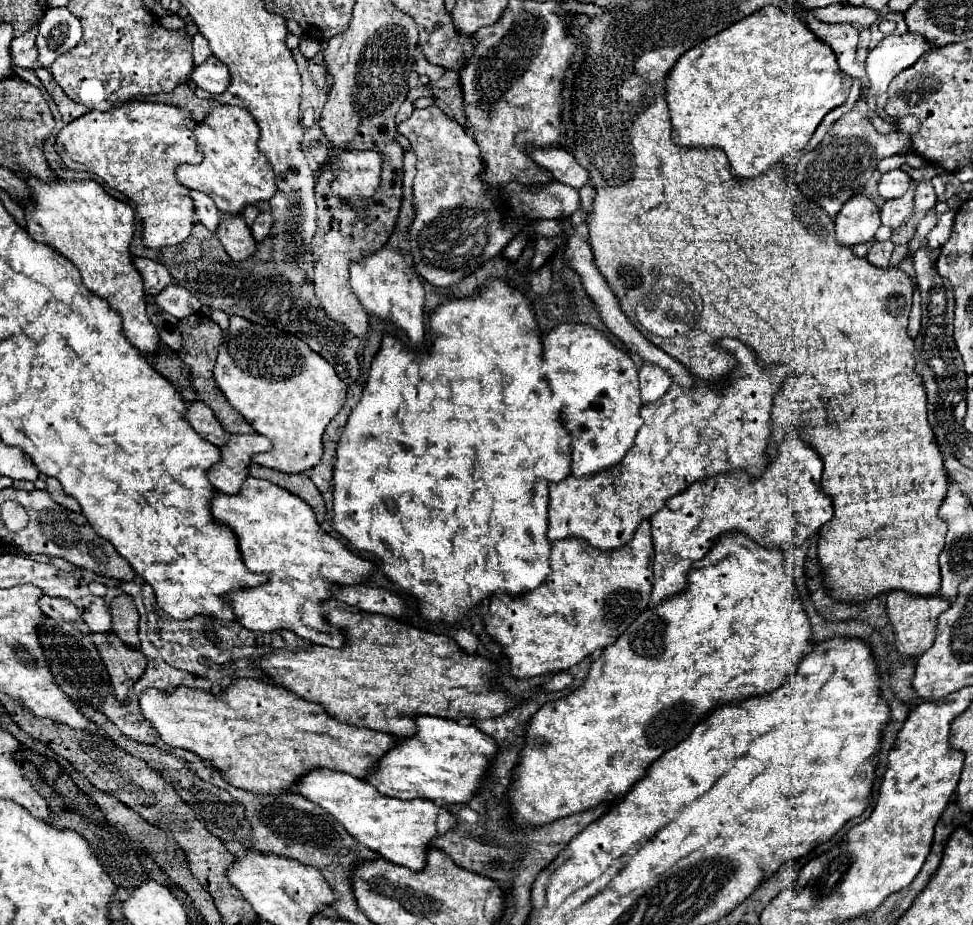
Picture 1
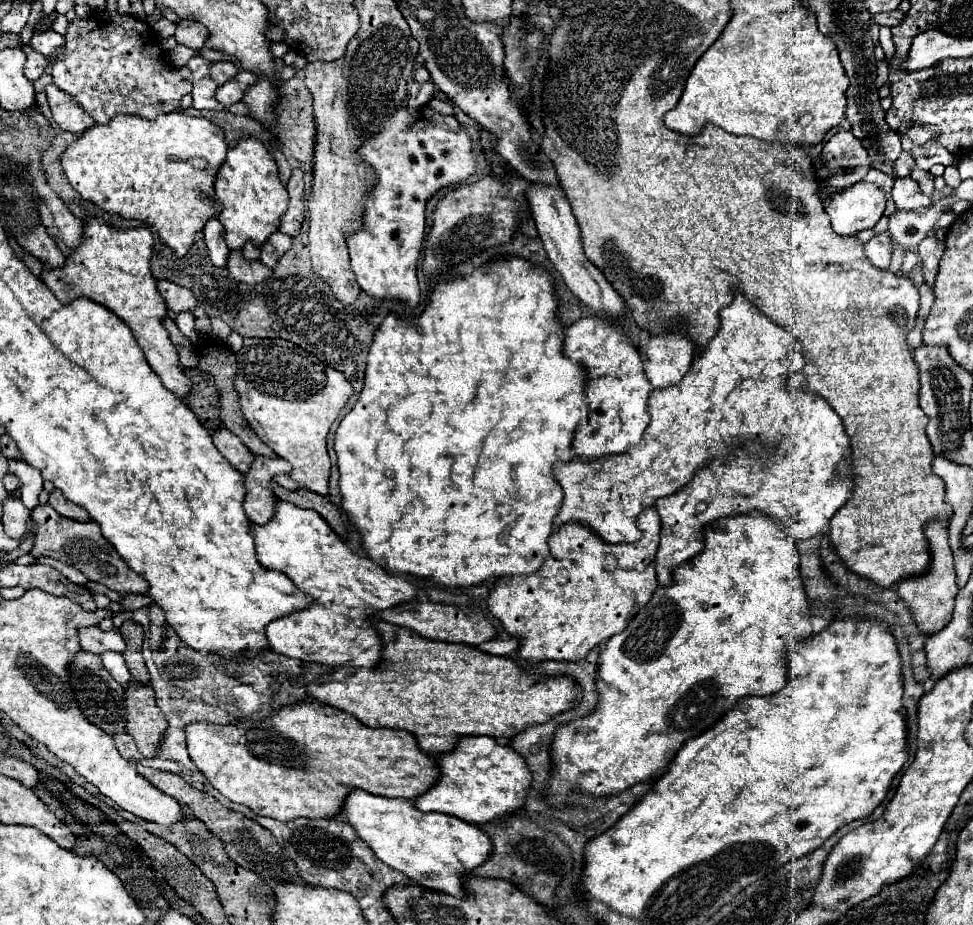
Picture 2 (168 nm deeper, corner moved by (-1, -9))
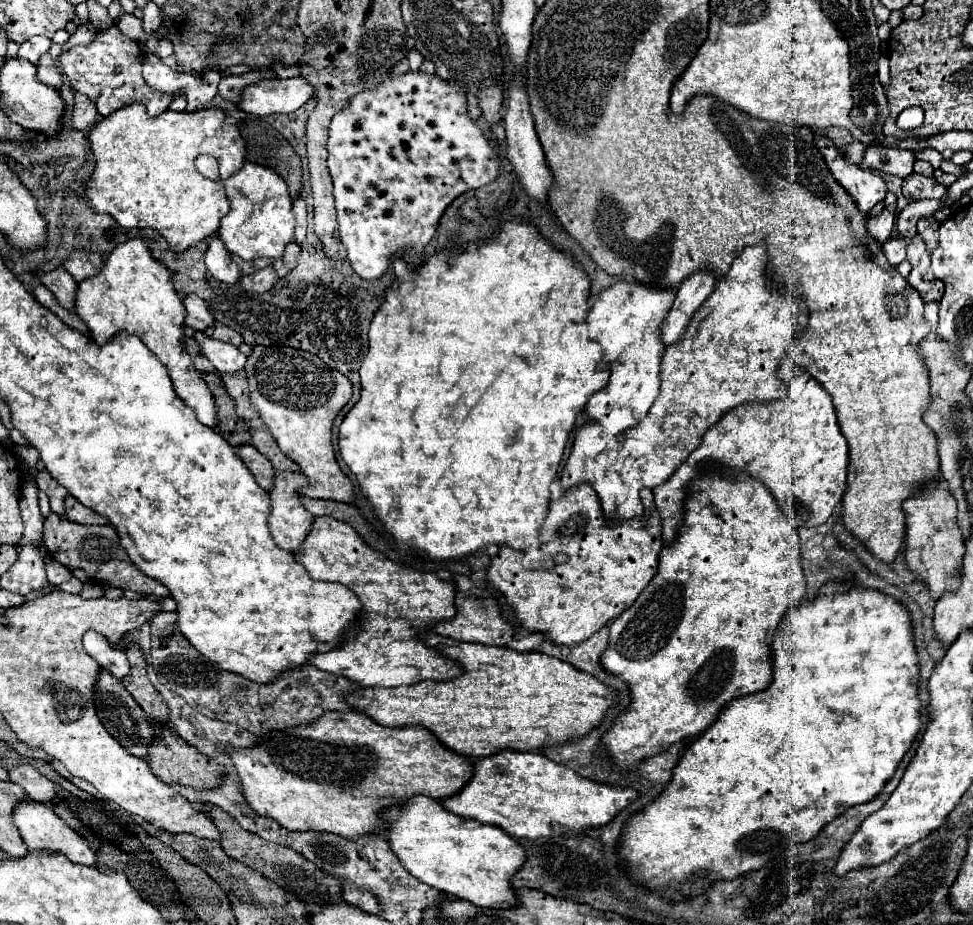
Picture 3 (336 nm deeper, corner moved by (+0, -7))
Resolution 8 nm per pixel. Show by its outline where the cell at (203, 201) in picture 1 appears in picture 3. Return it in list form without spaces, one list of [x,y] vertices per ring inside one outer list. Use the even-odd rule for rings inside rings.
[[[214,238],[212,244],[208,246],[206,266],[216,280],[226,282],[226,284],[236,284],[242,276],[238,266],[230,258],[230,252],[226,250],[226,246],[222,246],[222,242],[218,242],[218,238]]]

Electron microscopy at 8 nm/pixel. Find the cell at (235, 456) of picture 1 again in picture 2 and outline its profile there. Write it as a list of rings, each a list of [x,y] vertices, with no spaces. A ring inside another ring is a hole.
[[[255,456],[247,474],[243,474],[245,484],[245,500],[243,510],[251,522],[265,524],[271,518],[271,508],[275,504],[275,496],[271,492],[271,478],[281,472],[289,472],[291,464],[283,458],[267,458]]]

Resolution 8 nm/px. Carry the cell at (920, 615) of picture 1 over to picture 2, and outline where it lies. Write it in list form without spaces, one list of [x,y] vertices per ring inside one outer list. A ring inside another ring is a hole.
[[[929,522],[925,526],[925,536],[927,536],[927,540],[931,544],[933,564],[931,564],[931,568],[929,568],[927,574],[901,580],[897,584],[897,594],[909,606],[909,610],[913,614],[913,620],[917,624],[917,630],[921,634],[925,634],[925,636],[931,636],[931,634],[939,632],[941,628],[945,628],[949,624],[951,614],[953,614],[953,606],[955,606],[957,584],[955,584],[953,556],[951,556],[949,542],[947,542],[947,530],[939,522]]]

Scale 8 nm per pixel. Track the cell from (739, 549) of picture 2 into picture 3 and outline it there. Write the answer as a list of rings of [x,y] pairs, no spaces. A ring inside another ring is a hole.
[[[724,474],[724,476],[698,476],[690,482],[688,498],[684,500],[684,524],[678,530],[678,536],[672,544],[666,544],[660,552],[658,562],[658,574],[650,580],[650,584],[640,592],[638,600],[634,600],[632,606],[628,606],[612,624],[610,624],[610,642],[608,648],[602,654],[602,666],[610,672],[620,676],[630,684],[632,690],[632,704],[628,712],[618,716],[612,724],[612,728],[602,738],[602,752],[612,756],[620,768],[634,768],[640,760],[646,756],[654,756],[656,752],[666,750],[670,744],[684,740],[688,736],[696,736],[704,732],[720,714],[720,710],[734,698],[766,690],[773,678],[773,654],[772,638],[778,628],[778,622],[786,616],[786,610],[792,610],[798,602],[802,602],[806,596],[806,582],[804,582],[804,570],[800,564],[800,540],[798,532],[788,522],[786,514],[776,504],[770,490],[754,480],[748,474]]]

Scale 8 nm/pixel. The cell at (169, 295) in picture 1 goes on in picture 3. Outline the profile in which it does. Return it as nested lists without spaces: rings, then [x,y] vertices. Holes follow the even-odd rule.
[[[196,332],[194,338],[200,344],[202,354],[216,366],[218,372],[236,374],[236,372],[244,370],[248,358],[236,346],[226,344],[226,342],[218,342],[218,340],[206,336],[204,332]]]

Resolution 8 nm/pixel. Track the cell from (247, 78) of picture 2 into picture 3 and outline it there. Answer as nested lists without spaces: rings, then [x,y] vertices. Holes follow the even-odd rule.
[[[304,78],[290,80],[262,80],[254,86],[248,86],[242,92],[242,102],[238,104],[244,112],[254,116],[268,114],[292,114],[304,106],[314,96],[312,84]]]

